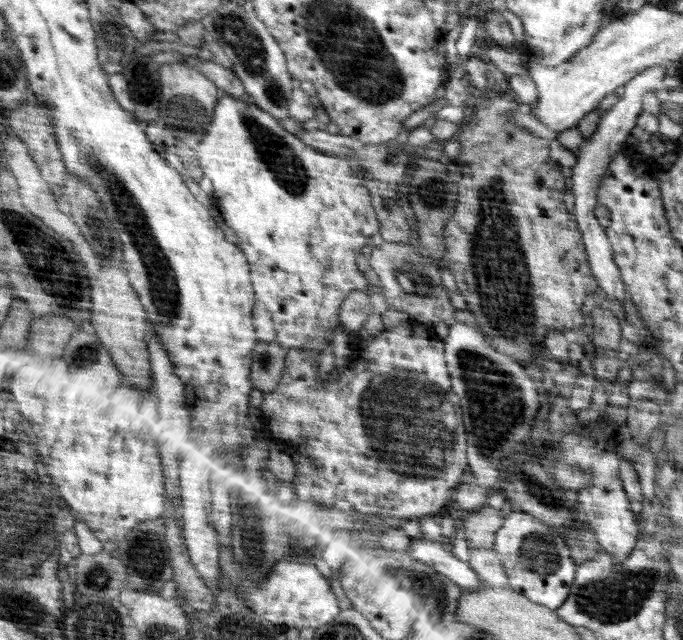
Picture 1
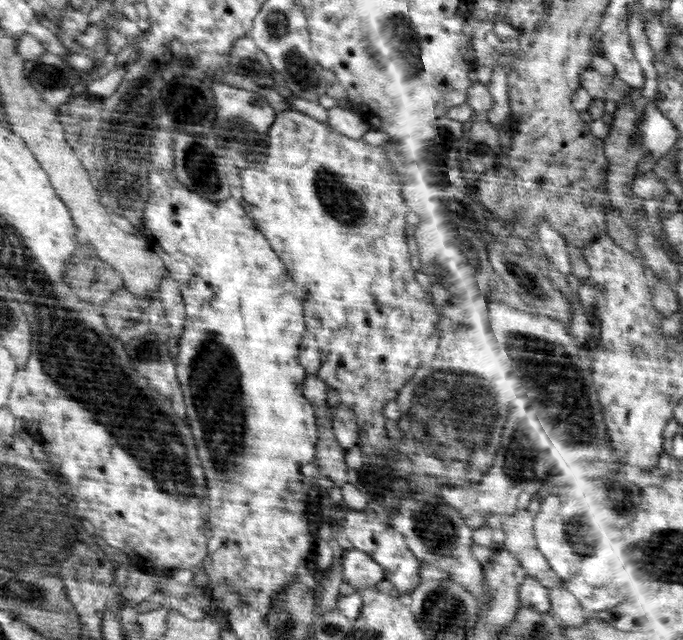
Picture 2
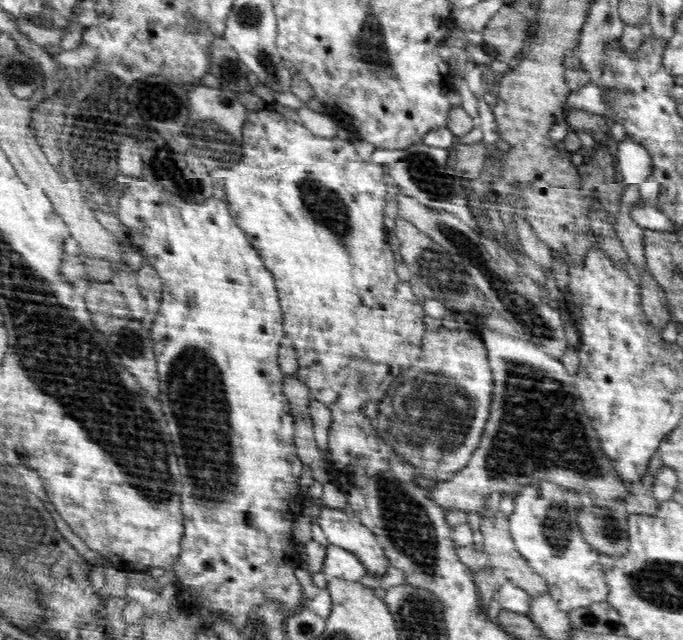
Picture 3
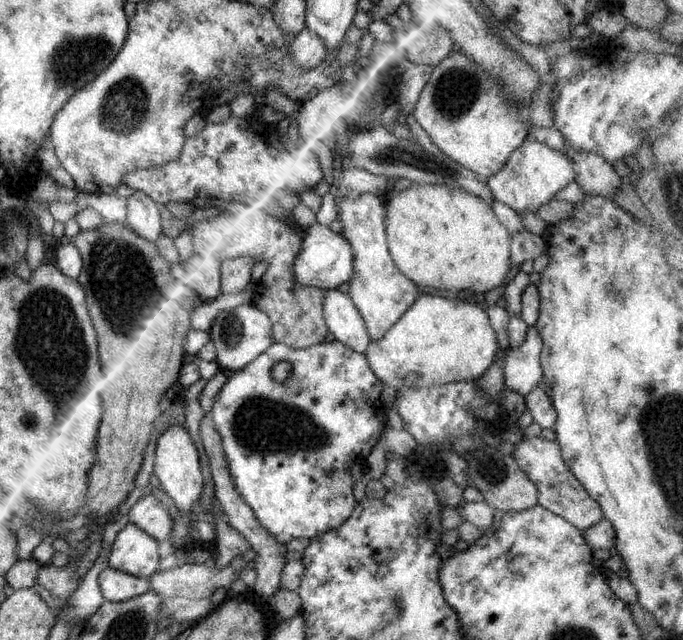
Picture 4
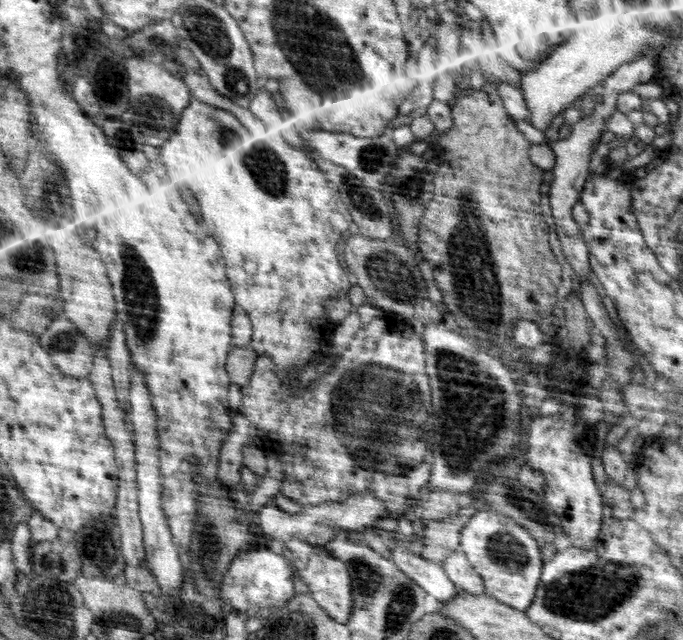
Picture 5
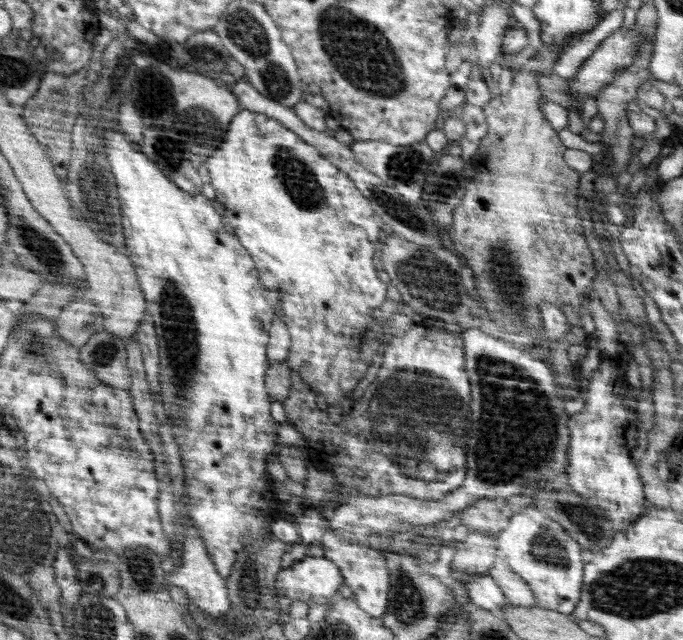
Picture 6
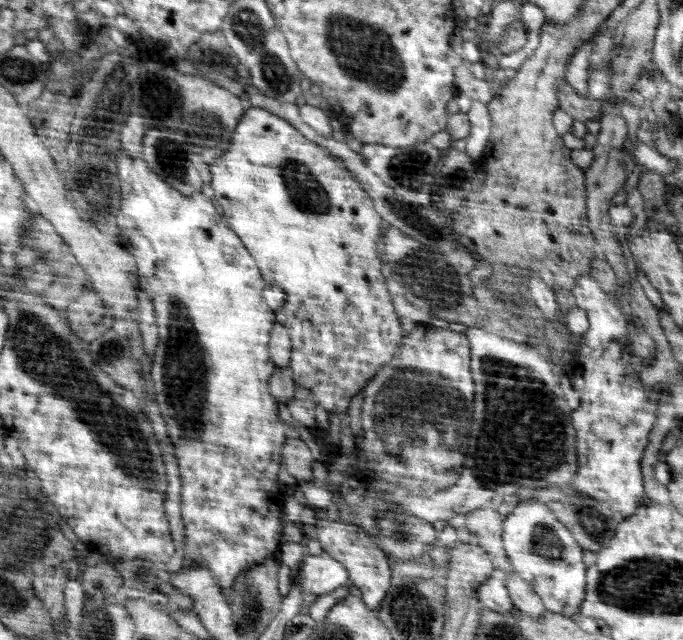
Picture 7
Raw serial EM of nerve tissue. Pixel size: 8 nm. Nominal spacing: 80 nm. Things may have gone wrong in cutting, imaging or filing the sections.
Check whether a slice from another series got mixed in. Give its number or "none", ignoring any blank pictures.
4

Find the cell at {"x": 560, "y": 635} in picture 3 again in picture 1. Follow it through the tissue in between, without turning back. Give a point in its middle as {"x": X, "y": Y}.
{"x": 485, "y": 562}

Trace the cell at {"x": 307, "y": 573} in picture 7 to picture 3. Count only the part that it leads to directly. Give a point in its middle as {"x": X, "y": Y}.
{"x": 340, "y": 563}

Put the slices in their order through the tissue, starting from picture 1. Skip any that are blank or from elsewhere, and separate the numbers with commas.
1, 5, 6, 7, 2, 3

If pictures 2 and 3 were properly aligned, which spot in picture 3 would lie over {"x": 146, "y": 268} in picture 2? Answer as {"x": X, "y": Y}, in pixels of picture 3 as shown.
{"x": 126, "y": 264}

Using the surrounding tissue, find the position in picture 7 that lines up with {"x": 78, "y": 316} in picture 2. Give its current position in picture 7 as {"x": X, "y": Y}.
{"x": 49, "y": 311}

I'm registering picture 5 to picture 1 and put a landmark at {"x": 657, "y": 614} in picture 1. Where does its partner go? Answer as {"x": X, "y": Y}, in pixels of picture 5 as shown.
{"x": 622, "y": 618}

